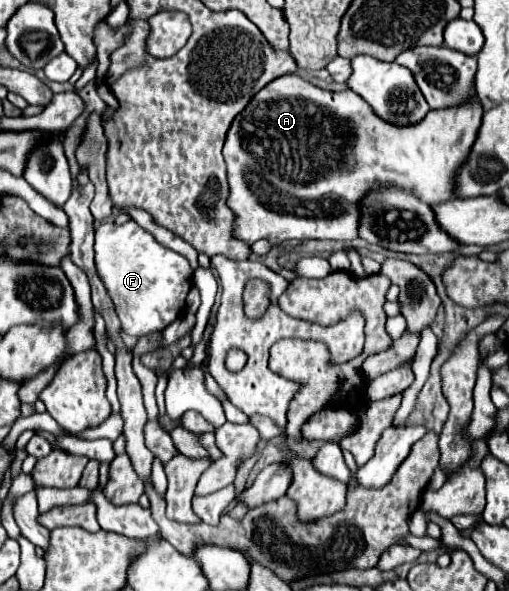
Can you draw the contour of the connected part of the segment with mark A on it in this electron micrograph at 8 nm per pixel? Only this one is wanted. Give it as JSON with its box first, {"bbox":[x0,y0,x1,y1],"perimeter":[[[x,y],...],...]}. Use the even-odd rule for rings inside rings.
{"bbox":[224,74,482,244],"perimeter":[[[298,74],[292,76],[280,76],[276,80],[272,80],[270,84],[266,84],[250,102],[248,108],[244,108],[244,112],[240,112],[226,136],[226,144],[224,144],[224,160],[228,164],[228,182],[230,182],[230,200],[228,206],[234,210],[236,214],[236,238],[246,240],[248,244],[254,244],[260,238],[266,238],[270,244],[280,244],[284,240],[310,240],[310,238],[322,238],[322,240],[354,240],[358,238],[358,228],[360,228],[360,200],[364,200],[364,192],[368,192],[368,188],[372,188],[372,184],[396,184],[396,188],[408,188],[408,192],[412,192],[414,196],[418,196],[418,200],[424,200],[424,204],[432,206],[432,204],[440,204],[440,202],[448,202],[456,198],[456,178],[458,170],[462,168],[464,160],[468,160],[472,144],[478,136],[478,128],[482,124],[482,106],[478,100],[472,100],[470,104],[464,104],[462,108],[444,108],[440,112],[430,110],[428,116],[424,120],[420,120],[418,124],[408,124],[408,126],[394,126],[388,124],[386,120],[380,120],[380,116],[376,116],[376,112],[372,112],[372,108],[368,108],[368,102],[352,92],[328,92],[328,90],[320,90],[314,84],[302,80]]]}

